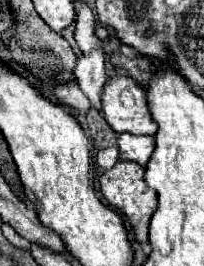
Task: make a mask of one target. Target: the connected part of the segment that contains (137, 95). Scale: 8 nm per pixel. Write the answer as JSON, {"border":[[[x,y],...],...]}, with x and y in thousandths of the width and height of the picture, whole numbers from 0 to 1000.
{"border":[[[574,278],[525,301],[525,316],[505,323],[505,346],[495,346],[495,429],[505,429],[515,459],[544,474],[544,489],[564,489],[574,504],[632,496],[632,504],[760,511],[760,496],[770,496],[770,466],[740,444],[740,421],[721,398],[711,338],[691,323],[672,323],[632,286]]]}

